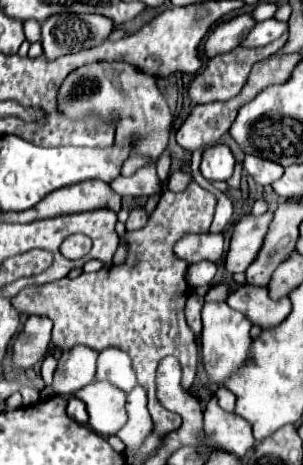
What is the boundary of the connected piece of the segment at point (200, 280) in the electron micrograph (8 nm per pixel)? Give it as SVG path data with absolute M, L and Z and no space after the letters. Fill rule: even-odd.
M201 261L189 266L186 279L191 287L208 285L213 280L217 272L217 265L211 261Z

